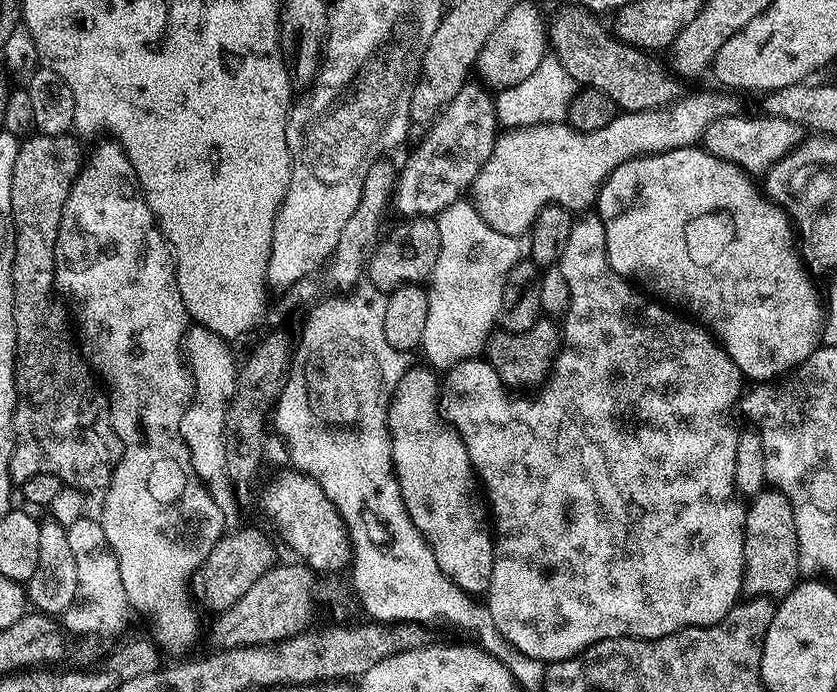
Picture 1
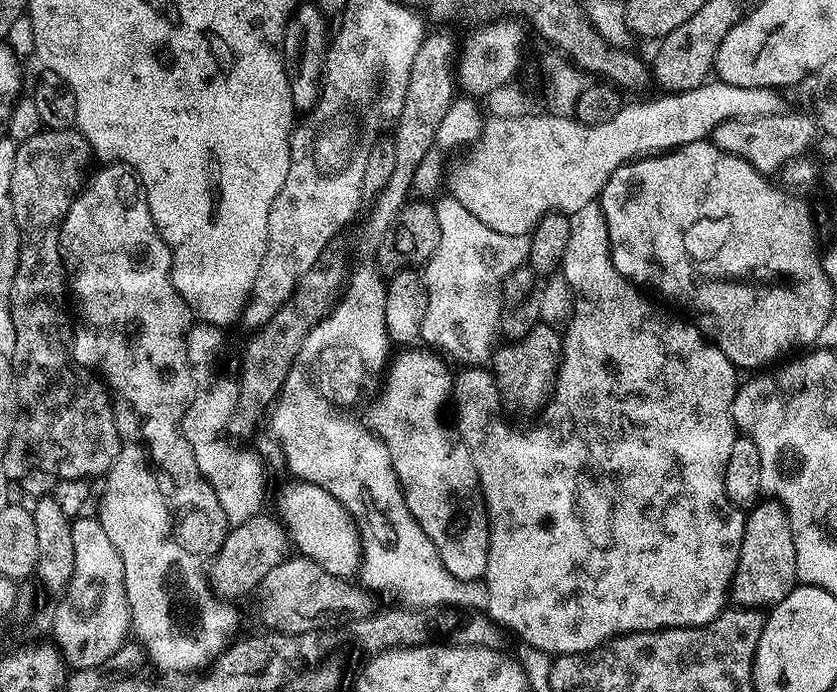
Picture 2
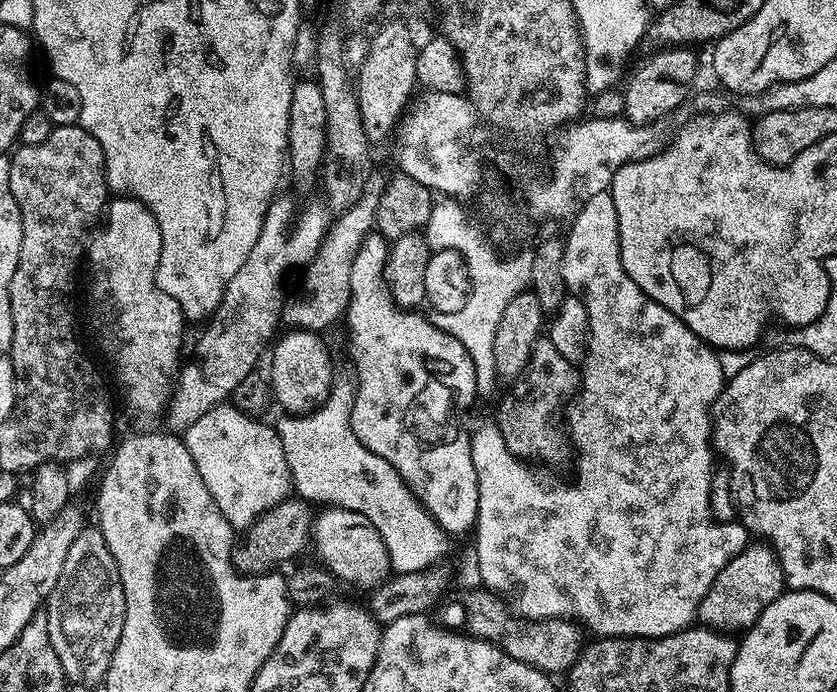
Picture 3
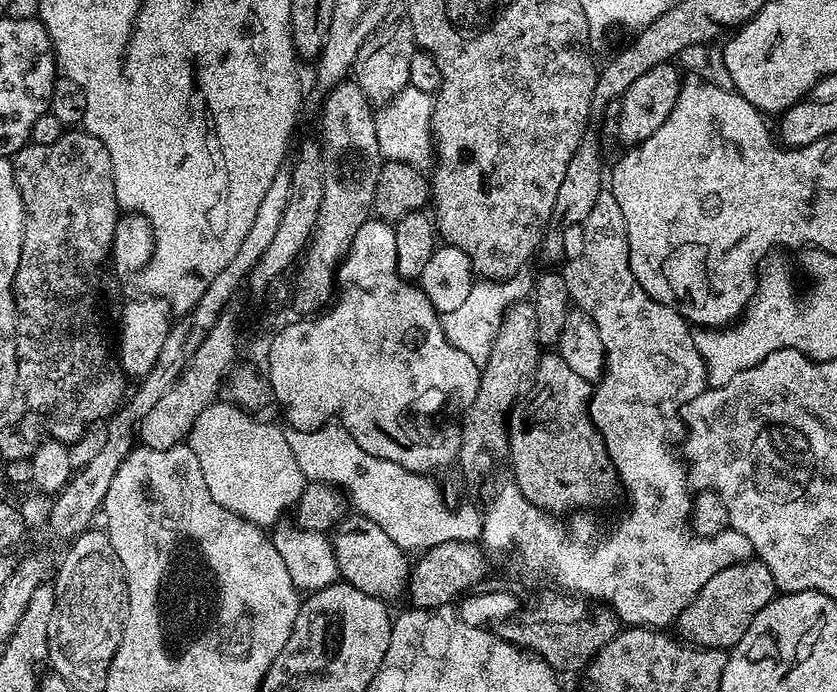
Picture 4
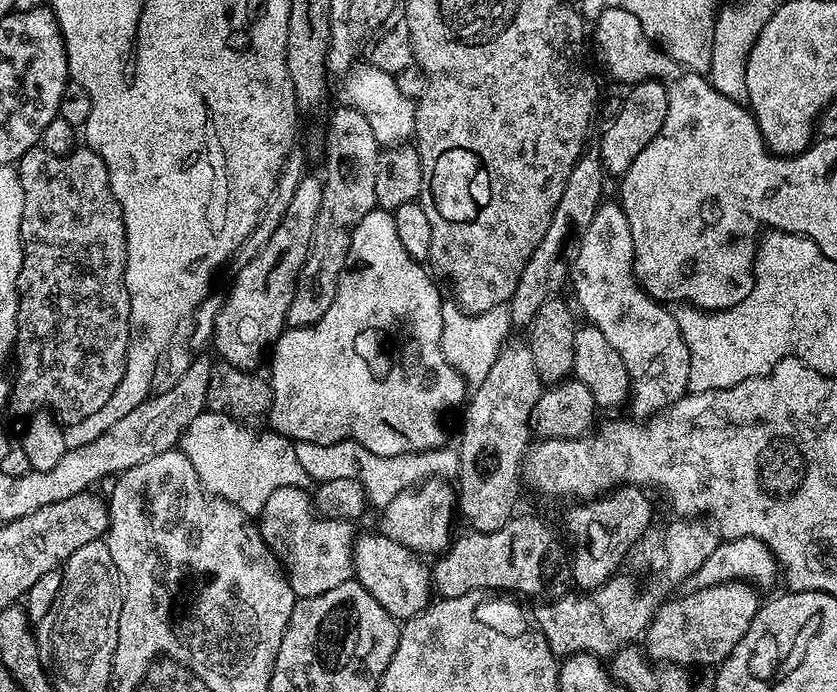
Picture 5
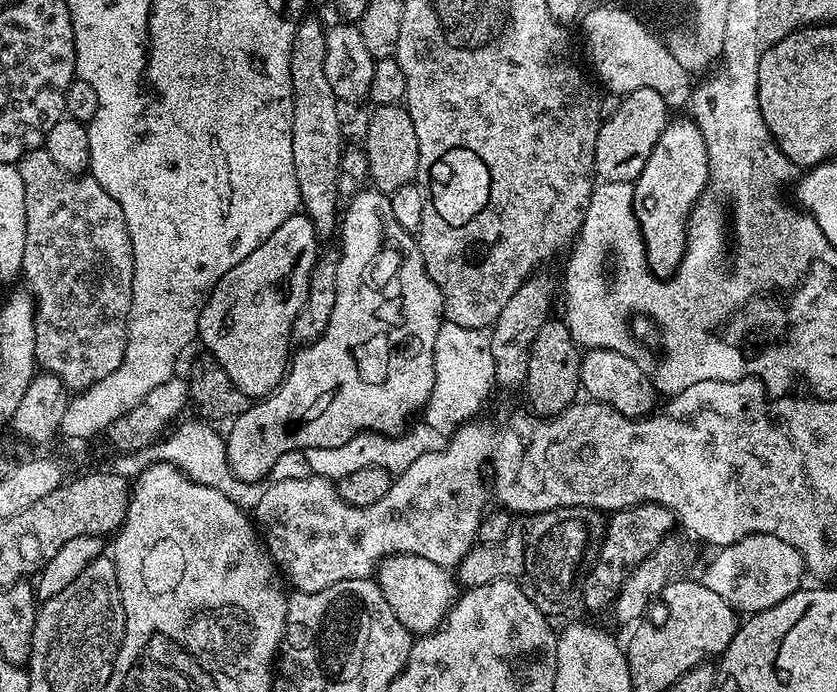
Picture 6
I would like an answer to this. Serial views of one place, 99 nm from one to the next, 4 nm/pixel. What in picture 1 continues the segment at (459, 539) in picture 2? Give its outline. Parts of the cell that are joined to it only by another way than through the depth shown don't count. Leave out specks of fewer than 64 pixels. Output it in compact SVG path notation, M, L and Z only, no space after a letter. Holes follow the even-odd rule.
M409 367L407 371L405 371L403 378L400 379L395 392L392 394L392 401L388 403L388 433L392 435L392 469L396 471L396 481L400 487L400 493L404 499L406 510L410 514L414 526L418 526L418 530L426 538L426 542L430 546L430 550L434 554L438 566L462 591L469 594L477 594L476 592L484 594L487 593L488 587L490 586L492 571L494 570L494 558L496 557L494 532L490 527L489 517L486 515L486 500L482 495L481 489L478 487L476 470L472 466L472 459L466 450L464 439L456 433L456 429L448 423L447 419L442 415L441 409L438 407L438 397L441 395L442 388L438 383L437 373L433 371L431 367L423 367L424 368Z

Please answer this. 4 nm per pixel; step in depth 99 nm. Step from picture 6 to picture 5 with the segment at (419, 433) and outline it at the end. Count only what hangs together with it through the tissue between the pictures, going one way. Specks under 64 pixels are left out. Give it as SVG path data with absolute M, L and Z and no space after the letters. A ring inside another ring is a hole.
M340 440L337 444L299 442L296 444L296 449L298 462L302 462L309 481L319 482L330 478L360 480L368 495L369 505L376 510L383 510L394 498L398 498L398 494L402 494L408 488L415 488L433 478L452 478L460 471L459 451L451 446L397 456L370 454L370 450L366 450L352 440Z

